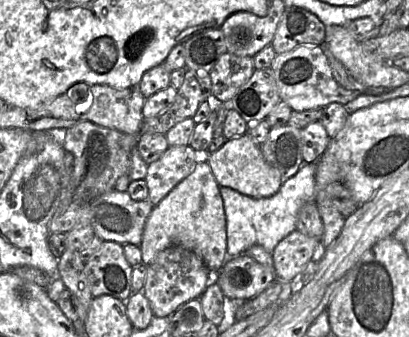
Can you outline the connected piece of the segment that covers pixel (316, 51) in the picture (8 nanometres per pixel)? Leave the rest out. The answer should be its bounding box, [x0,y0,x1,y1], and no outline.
[271,46,362,111]

